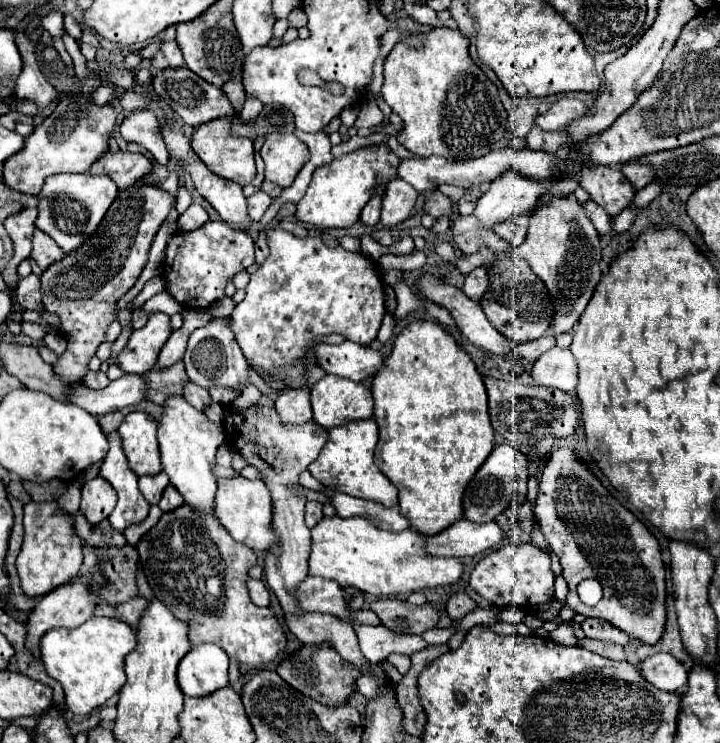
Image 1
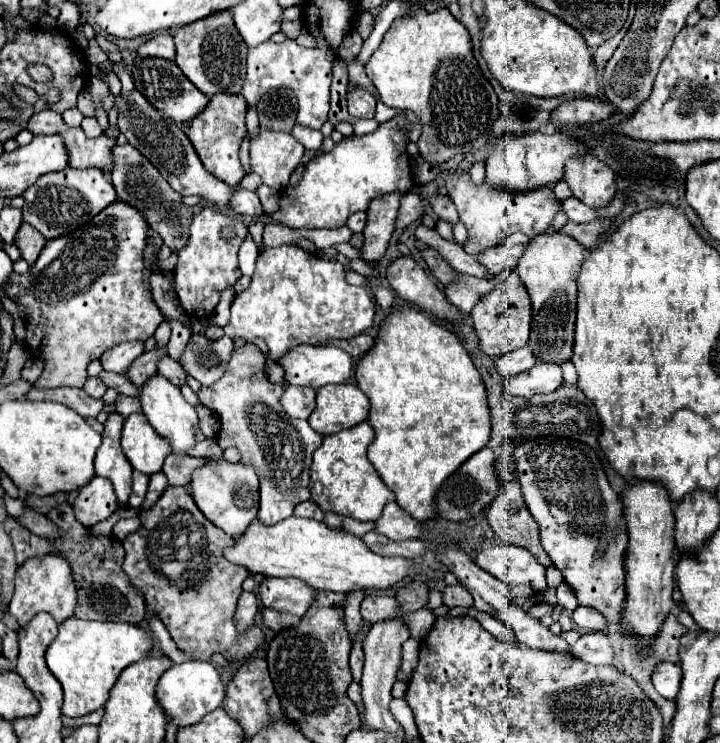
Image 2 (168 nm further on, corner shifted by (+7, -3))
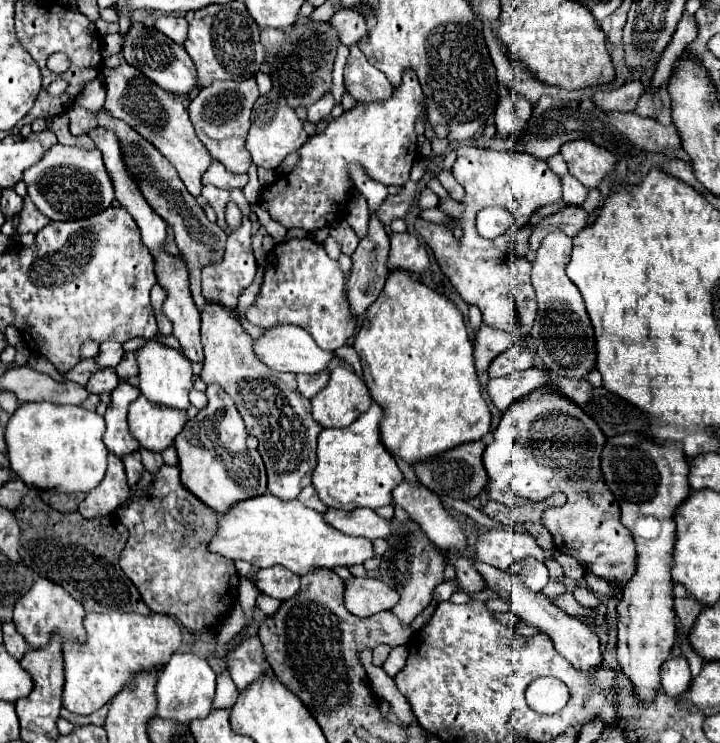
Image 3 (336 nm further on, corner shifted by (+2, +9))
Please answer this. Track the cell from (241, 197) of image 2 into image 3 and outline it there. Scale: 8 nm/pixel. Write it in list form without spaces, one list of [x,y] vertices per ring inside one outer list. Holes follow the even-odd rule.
[[[217,160],[211,162],[209,170],[203,176],[203,184],[213,184],[217,188],[243,188],[249,182],[247,174],[233,174],[229,170],[225,170]]]

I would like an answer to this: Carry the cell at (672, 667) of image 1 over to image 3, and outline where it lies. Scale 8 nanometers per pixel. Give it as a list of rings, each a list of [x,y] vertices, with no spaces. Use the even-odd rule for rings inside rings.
[[[685,656],[669,658],[661,666],[661,688],[671,696],[681,696],[689,688],[689,684],[691,684],[691,674]]]

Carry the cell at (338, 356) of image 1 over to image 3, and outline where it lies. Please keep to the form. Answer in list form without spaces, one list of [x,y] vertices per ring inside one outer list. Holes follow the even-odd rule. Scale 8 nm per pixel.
[[[277,326],[265,330],[261,338],[255,340],[255,352],[261,356],[269,368],[281,370],[281,372],[293,372],[293,374],[315,374],[329,368],[329,362],[335,358],[333,352],[323,350],[315,344],[315,340],[309,336],[309,332],[297,328],[297,326]]]

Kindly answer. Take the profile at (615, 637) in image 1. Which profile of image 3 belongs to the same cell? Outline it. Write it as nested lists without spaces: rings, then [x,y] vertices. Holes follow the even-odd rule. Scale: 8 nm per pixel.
[[[585,586],[575,588],[575,600],[585,608],[597,608],[599,606],[599,598]]]

